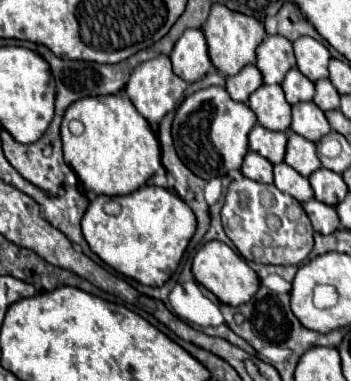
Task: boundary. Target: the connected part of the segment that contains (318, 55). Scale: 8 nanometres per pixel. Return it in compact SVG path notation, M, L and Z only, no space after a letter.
M302 36L302 38L294 40L294 54L296 54L298 70L312 82L328 76L330 52L322 42L318 42L310 36Z

